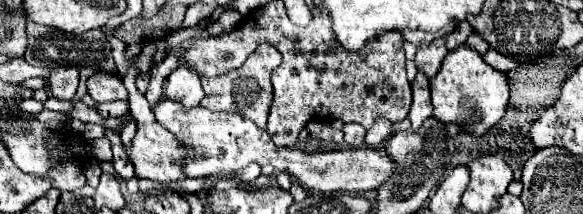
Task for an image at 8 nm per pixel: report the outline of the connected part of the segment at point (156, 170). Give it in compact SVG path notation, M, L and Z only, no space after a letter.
M133 64L133 66L129 66L127 74L123 76L123 82L125 82L127 90L129 90L129 102L131 102L133 118L139 120L137 132L135 132L131 144L129 144L129 146L123 144L123 150L125 150L127 158L133 162L135 174L137 174L139 178L149 178L149 180L159 182L159 184L169 182L169 180L181 180L181 178L185 178L185 174L183 174L177 166L173 166L171 162L173 162L173 160L179 160L179 156L183 156L183 148L179 148L179 144L175 144L175 136L171 136L171 132L167 132L163 126L155 124L155 120L153 120L153 116L151 116L153 108L149 106L147 98L135 88L135 80L137 80L139 74L141 74L139 66Z

